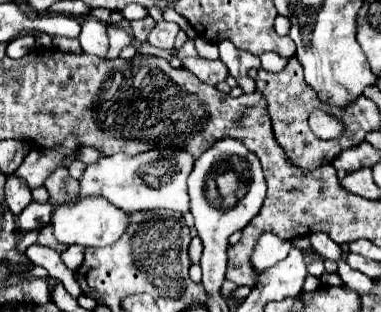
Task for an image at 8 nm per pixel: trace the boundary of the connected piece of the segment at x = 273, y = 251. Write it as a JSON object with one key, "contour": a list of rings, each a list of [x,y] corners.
{"contour":[[[263,232],[257,240],[257,244],[253,246],[253,252],[251,252],[251,258],[249,258],[249,262],[255,270],[255,276],[263,274],[267,268],[285,260],[289,250],[291,250],[289,240],[281,240],[273,232]]]}

